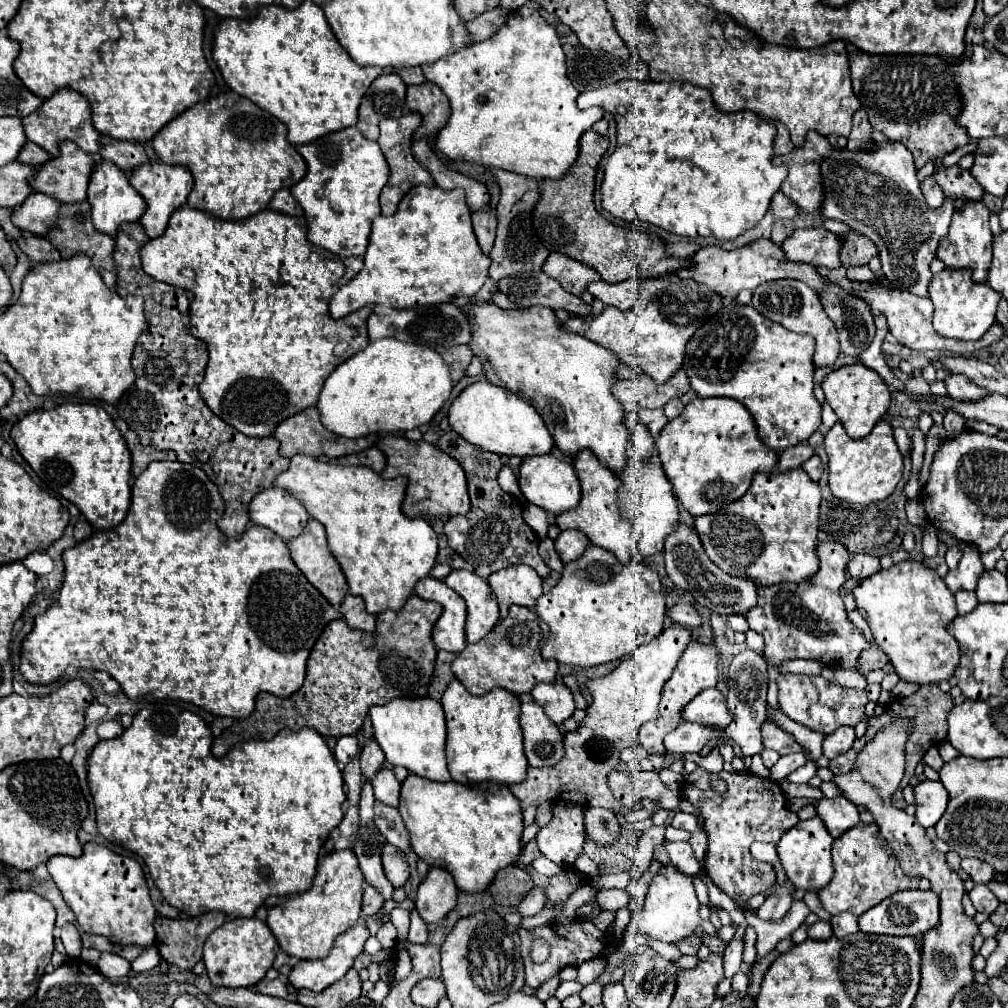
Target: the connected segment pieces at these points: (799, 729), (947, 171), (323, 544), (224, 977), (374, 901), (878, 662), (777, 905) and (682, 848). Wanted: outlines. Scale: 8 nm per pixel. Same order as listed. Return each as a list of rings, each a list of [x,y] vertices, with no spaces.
[[[768,708],[768,714],[770,714],[772,720],[776,720],[776,724],[780,724],[780,728],[786,728],[788,732],[794,734],[794,738],[798,738],[798,742],[804,746],[806,756],[808,756],[810,760],[818,760],[818,758],[820,758],[820,754],[822,754],[822,740],[824,740],[822,732],[810,730],[810,728],[806,728],[804,724],[798,724],[798,722],[794,722],[794,720],[790,720],[790,718],[788,718],[786,714],[782,714],[780,710],[774,712],[774,710]]]
[[[942,166],[932,176],[940,182],[944,194],[948,198],[952,198],[952,200],[970,200],[970,202],[976,202],[984,194],[982,186],[976,180],[970,178],[968,170],[960,170],[958,166],[952,166],[952,168],[944,168]]]
[[[310,520],[302,534],[292,538],[288,542],[292,560],[296,562],[296,566],[304,572],[304,576],[312,582],[312,586],[316,586],[316,590],[320,590],[324,594],[324,598],[328,598],[328,602],[332,602],[332,606],[340,606],[342,598],[348,594],[348,584],[346,584],[346,576],[338,564],[338,560],[334,558],[334,554],[328,548],[328,538],[326,538],[326,530],[318,520]]]
[[[232,918],[208,936],[202,960],[206,964],[206,974],[214,986],[252,988],[264,978],[278,950],[280,946],[264,922],[258,918]]]
[[[364,884],[364,898],[362,898],[362,914],[370,916],[376,914],[382,908],[384,900],[380,898],[380,894],[376,894],[376,888]]]
[[[874,644],[872,648],[868,648],[868,650],[864,650],[864,652],[860,654],[860,660],[858,660],[860,668],[858,668],[858,672],[866,676],[866,674],[872,672],[872,670],[884,668],[888,662],[890,662],[890,660],[888,660],[888,656],[884,654],[884,650]]]
[[[784,882],[782,886],[776,886],[776,892],[766,898],[766,902],[758,908],[756,914],[762,920],[782,920],[784,914],[792,906],[792,898],[790,898],[792,892],[794,892],[794,886],[790,882]]]
[[[664,842],[670,862],[684,874],[698,874],[700,864],[696,862],[696,856],[688,842]]]

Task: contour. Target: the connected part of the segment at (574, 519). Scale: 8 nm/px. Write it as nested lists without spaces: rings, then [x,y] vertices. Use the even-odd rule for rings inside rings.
[[[588,450],[580,452],[574,458],[574,468],[580,478],[582,500],[576,510],[570,510],[568,514],[560,514],[560,518],[556,520],[558,528],[560,530],[568,530],[568,528],[582,530],[594,546],[610,550],[620,564],[630,562],[634,556],[634,542],[632,542],[632,526],[628,526],[628,520],[620,514],[620,506],[618,506],[620,478],[614,472],[610,472],[608,468],[604,468],[598,462],[598,458]]]

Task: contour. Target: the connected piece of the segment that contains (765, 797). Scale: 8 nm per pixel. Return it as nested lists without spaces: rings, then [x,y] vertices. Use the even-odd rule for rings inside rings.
[[[696,768],[686,776],[682,784],[682,796],[690,800],[704,818],[704,830],[708,836],[706,850],[706,872],[708,876],[722,886],[722,890],[742,904],[742,900],[766,892],[776,882],[776,870],[768,862],[758,862],[750,854],[752,842],[778,844],[780,836],[798,824],[796,812],[792,812],[786,804],[782,788],[778,782],[770,784],[750,772],[720,772],[708,778],[708,772]],[[722,778],[728,786],[724,794],[716,794],[712,790],[712,780]]]

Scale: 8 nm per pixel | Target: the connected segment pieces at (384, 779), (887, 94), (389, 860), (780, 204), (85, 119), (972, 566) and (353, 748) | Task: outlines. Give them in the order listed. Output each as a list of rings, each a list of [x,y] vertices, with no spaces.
[[[384,764],[384,770],[380,770],[380,774],[376,774],[376,778],[372,780],[372,786],[374,786],[374,794],[376,794],[378,802],[392,806],[392,808],[398,808],[400,782],[392,774],[392,766]]]
[[[848,44],[848,58],[852,70],[852,88],[862,106],[866,108],[870,124],[884,132],[888,140],[902,142],[914,156],[914,164],[922,168],[928,160],[942,160],[948,152],[966,146],[970,142],[966,128],[956,120],[962,112],[962,98],[958,92],[956,78],[952,74],[950,62],[942,56],[922,56],[922,54],[864,54],[856,46]]]
[[[384,844],[384,848],[382,848],[382,864],[384,864],[384,872],[386,872],[388,880],[392,882],[392,886],[394,888],[404,886],[404,882],[408,880],[406,856],[400,854],[400,850],[396,850],[392,844]]]
[[[778,192],[774,198],[772,198],[772,204],[770,204],[770,210],[772,214],[778,218],[778,220],[792,220],[798,210],[796,210],[796,204],[788,198],[784,198],[782,192]]]
[[[60,90],[52,98],[46,98],[34,114],[22,118],[22,126],[24,126],[26,138],[30,142],[42,146],[52,156],[60,154],[60,142],[64,142],[64,140],[76,142],[88,154],[98,154],[98,150],[100,150],[100,134],[92,126],[88,102],[74,90]]]
[[[960,544],[960,548],[964,550],[964,556],[958,564],[958,568],[950,570],[944,578],[946,586],[956,594],[960,590],[976,590],[976,584],[980,580],[980,576],[984,574],[984,564],[980,560],[980,552],[974,546],[968,544]]]
[[[342,736],[342,738],[338,738],[338,742],[336,742],[334,756],[336,756],[336,760],[348,764],[354,756],[358,756],[358,750],[360,750],[360,746],[358,746],[356,736]]]

